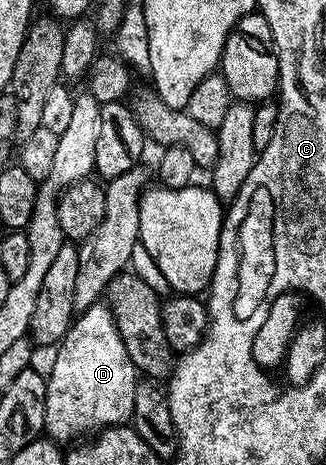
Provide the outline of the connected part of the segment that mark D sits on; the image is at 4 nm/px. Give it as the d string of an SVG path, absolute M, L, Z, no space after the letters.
M96 302L86 311L81 312L71 322L65 337L57 344L55 351L58 352L54 355L54 364L51 365L50 371L48 370L46 380L45 434L53 442L70 445L91 433L97 433L107 427L126 425L133 420L140 372L132 365L128 357L128 349L124 349L124 341L118 332L118 320L114 318L113 311L105 302Z

